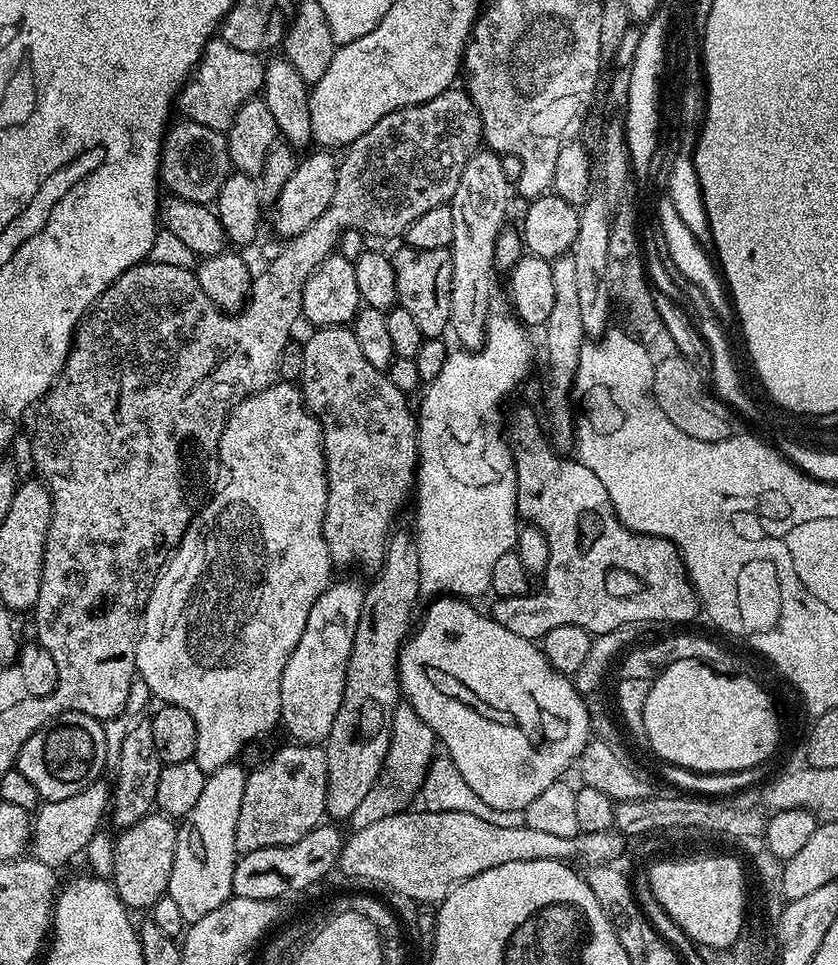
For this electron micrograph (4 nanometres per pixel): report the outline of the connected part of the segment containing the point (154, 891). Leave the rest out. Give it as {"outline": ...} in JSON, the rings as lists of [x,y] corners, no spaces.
{"outline":[[[150,814],[137,824],[125,828],[115,837],[114,866],[110,883],[124,907],[152,909],[162,897],[168,895],[170,870],[174,866],[178,824],[171,816]]]}

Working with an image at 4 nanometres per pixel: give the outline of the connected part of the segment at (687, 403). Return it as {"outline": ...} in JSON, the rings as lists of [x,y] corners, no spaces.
{"outline":[[[679,354],[657,360],[652,393],[658,406],[662,406],[662,414],[666,414],[682,434],[690,434],[690,438],[698,438],[702,442],[722,442],[733,435],[733,413],[707,383],[704,385],[703,378],[696,372],[697,365]]]}

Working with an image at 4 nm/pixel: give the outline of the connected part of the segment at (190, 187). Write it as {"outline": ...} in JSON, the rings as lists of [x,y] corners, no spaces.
{"outline":[[[181,119],[179,123],[173,123],[164,134],[164,145],[160,151],[163,187],[169,193],[190,202],[211,205],[222,190],[222,182],[226,182],[233,171],[227,135],[218,130],[210,130],[210,126],[202,126],[193,120]]]}

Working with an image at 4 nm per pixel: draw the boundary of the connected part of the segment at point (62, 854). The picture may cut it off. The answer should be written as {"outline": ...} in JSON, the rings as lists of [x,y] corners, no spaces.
{"outline":[[[104,782],[92,784],[86,790],[70,798],[49,800],[41,803],[34,813],[32,830],[34,839],[30,845],[31,859],[60,870],[67,860],[87,849],[88,843],[101,831],[103,822],[110,812],[110,788]]]}

